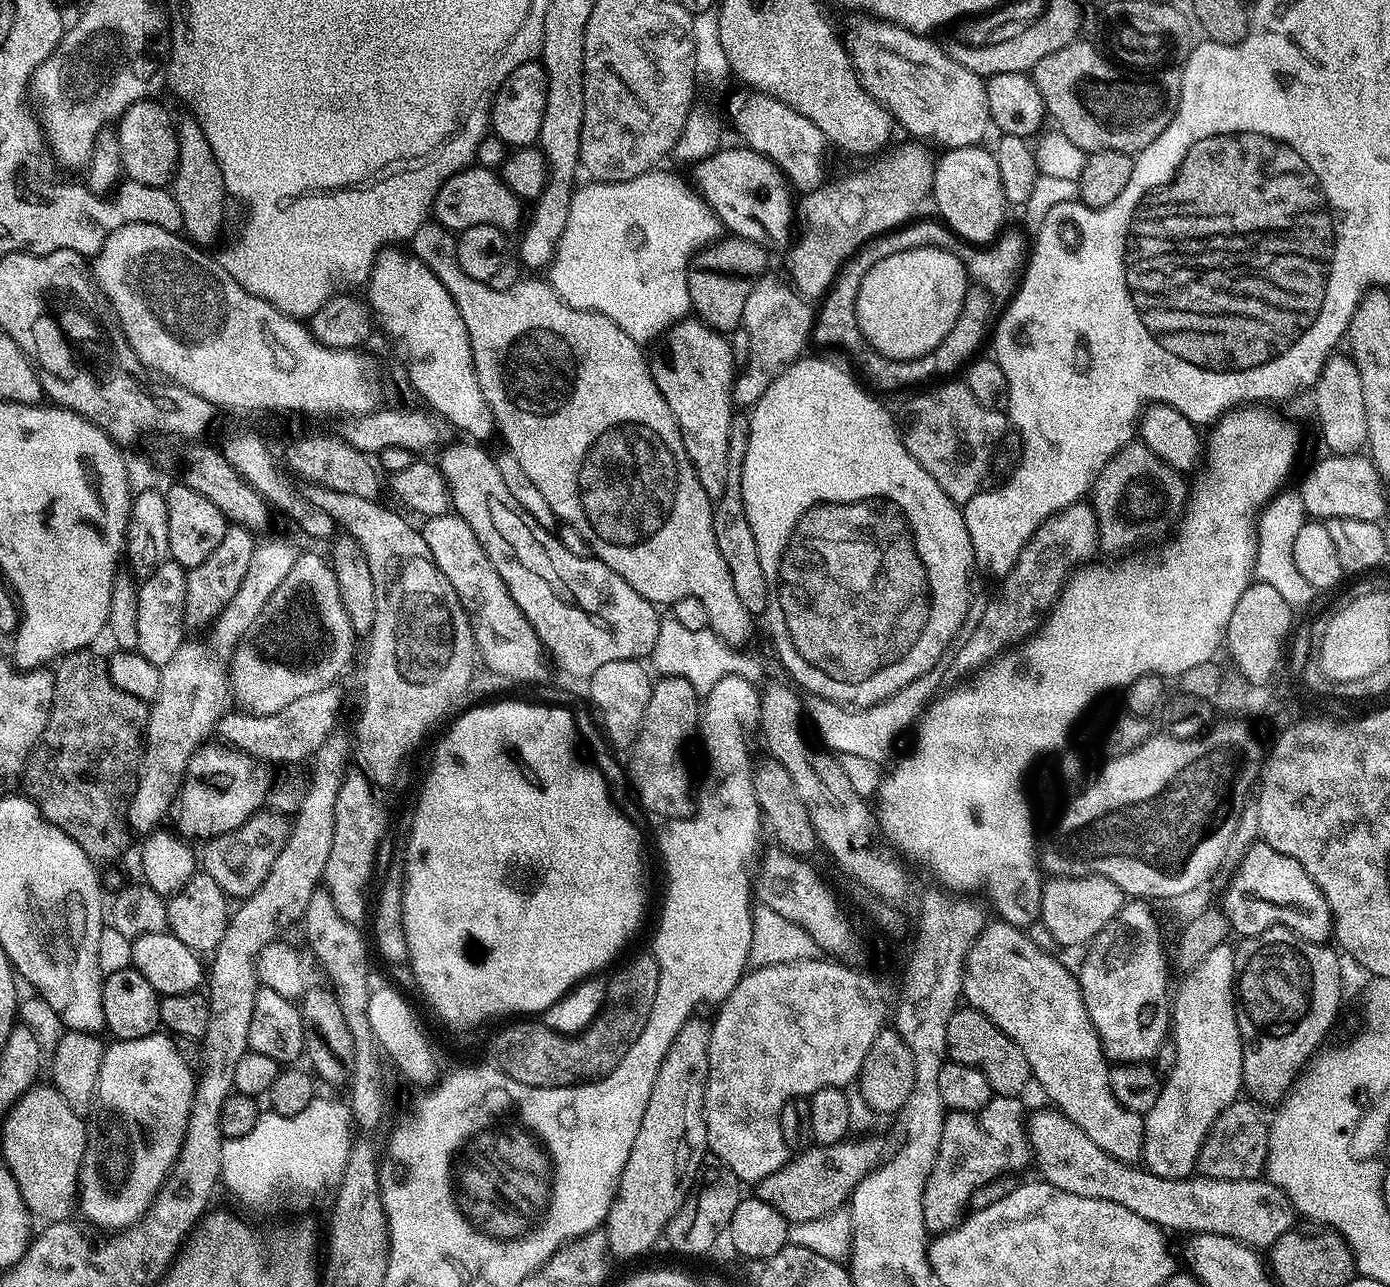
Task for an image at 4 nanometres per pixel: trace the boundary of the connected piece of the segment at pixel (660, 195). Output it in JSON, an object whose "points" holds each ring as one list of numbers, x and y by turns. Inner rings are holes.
{"points":[[660,171,643,172,638,178,626,182,614,182,613,184,588,182,585,188,584,185,577,187,576,191,572,193,570,218,566,218,566,230,562,230,562,238,556,247,556,257,550,265,550,273,552,272,552,276,550,275,551,286,571,308,597,312,606,318,610,318,619,328,626,330,626,334,630,338,634,338,636,343,641,346,647,345,647,340,653,339,652,341,655,341,663,336,672,325,677,324,679,320,683,320,689,315,692,303,688,289,688,274,690,265,693,263,693,261,691,262,692,255,696,251,699,253,705,246,711,245,722,232,719,218,713,214,711,206,701,199,698,192,691,190,687,183,684,185,674,173]]}

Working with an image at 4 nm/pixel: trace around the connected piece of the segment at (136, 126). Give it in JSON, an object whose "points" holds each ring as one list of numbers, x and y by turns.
{"points":[[145,98,136,104,131,104,124,115,119,117,118,131,120,133,120,145,122,146,123,175,134,182,142,182,146,186,155,188,168,188,173,176,176,175,176,163,178,162,178,142,176,141,176,125,174,116,171,116,160,104,155,104,155,99]]}

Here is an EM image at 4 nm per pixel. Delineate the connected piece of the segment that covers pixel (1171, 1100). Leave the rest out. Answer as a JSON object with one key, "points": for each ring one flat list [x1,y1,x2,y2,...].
{"points":[[1226,942,1222,946,1214,946,1214,950,1210,950,1210,954,1206,954,1206,958,1202,958,1202,962,1198,962,1198,966,1187,969,1184,981,1180,985,1175,985,1174,999,1170,1004,1170,1038,1176,1043,1176,1057,1174,1058,1174,1066,1166,1073,1166,1079,1160,1084,1160,1093,1154,1102,1154,1106,1149,1112,1143,1113,1145,1138,1143,1161,1146,1163,1147,1169,1152,1171,1155,1176,1165,1178,1183,1178,1193,1175,1197,1171,1196,1159,1202,1150,1204,1140,1208,1137,1208,1131,1214,1126,1214,1122,1218,1118,1218,1114,1222,1110,1226,1110,1226,1106,1230,1106,1241,1095,1244,1079,1242,1078,1242,1038,1238,1030,1238,1018,1236,1017,1236,1006,1238,997,1236,994,1236,982,1238,973,1236,970,1236,949,1231,943]]}

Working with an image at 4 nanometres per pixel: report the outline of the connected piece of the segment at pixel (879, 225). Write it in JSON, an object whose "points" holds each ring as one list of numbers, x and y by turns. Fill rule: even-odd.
{"points":[[908,142,905,148,894,153,886,160,880,161,873,168,865,170,862,176,852,176,844,180,840,185,825,182,813,192,805,192,798,200,798,216,804,219,804,233,797,235,791,241,788,252,788,276,791,287,795,288,805,298,823,297,834,278,840,273,842,265,863,244,869,240,883,236,894,228,899,228,911,221,917,215,916,207,923,200,927,201,932,194,932,179,936,169,933,157,928,157,923,152,921,145,916,142]]}

